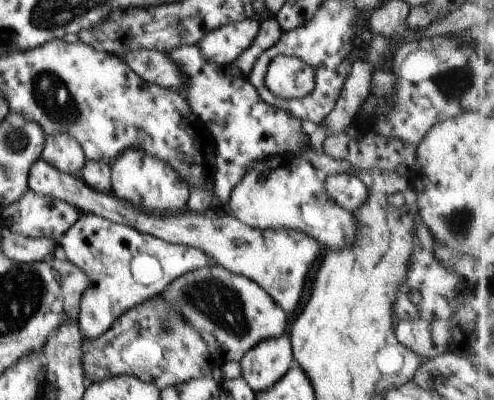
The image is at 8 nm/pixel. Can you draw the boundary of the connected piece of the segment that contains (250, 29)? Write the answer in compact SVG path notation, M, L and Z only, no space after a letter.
M243 19L242 22L211 30L198 42L197 46L206 56L206 60L218 66L230 65L244 50L252 46L260 28L259 21L258 19Z

